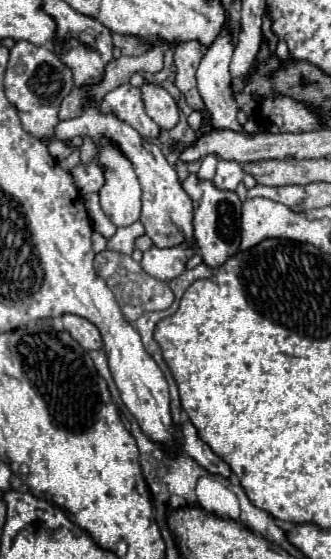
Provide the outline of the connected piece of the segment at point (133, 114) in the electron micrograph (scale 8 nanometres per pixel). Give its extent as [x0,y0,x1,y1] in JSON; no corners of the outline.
[98,83,160,139]

